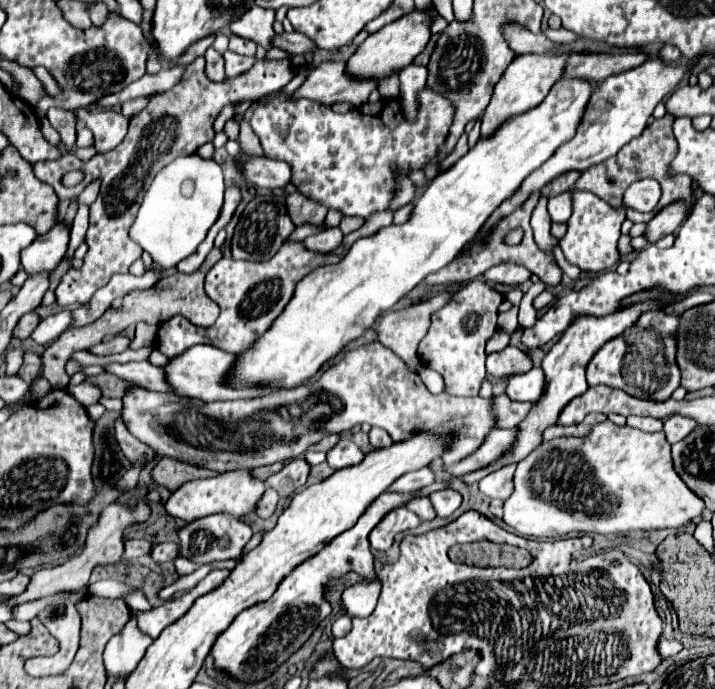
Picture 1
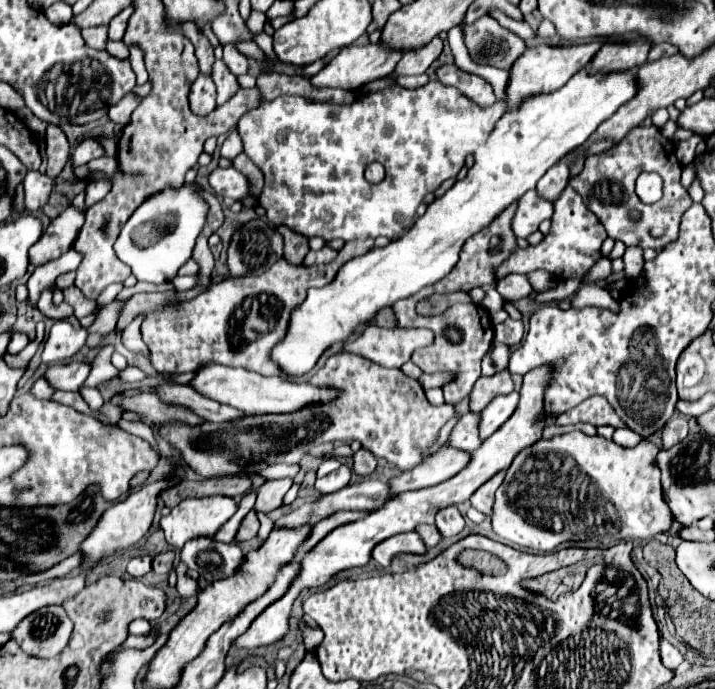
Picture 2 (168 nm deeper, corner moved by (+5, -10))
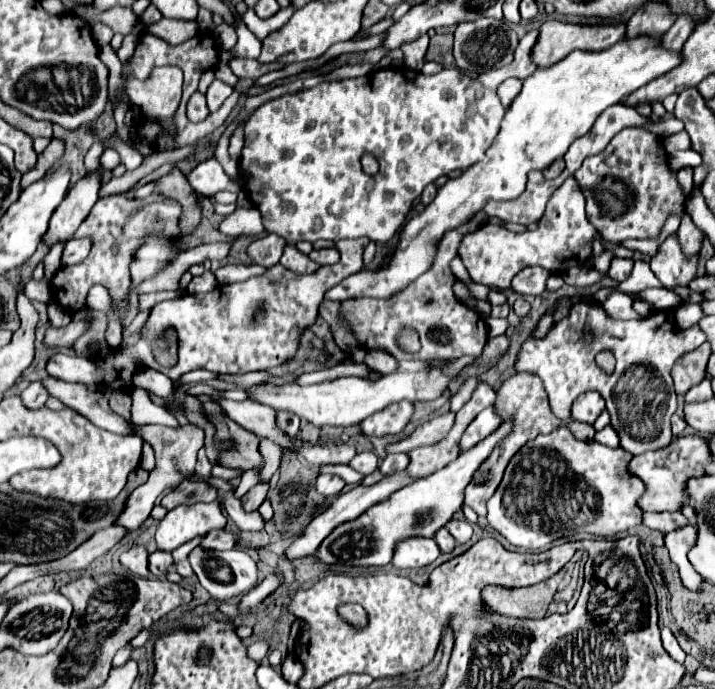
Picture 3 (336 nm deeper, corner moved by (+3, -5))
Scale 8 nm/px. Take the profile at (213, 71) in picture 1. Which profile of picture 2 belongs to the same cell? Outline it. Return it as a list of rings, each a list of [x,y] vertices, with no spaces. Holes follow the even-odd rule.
[[[199,74],[199,78],[191,86],[189,104],[193,114],[199,114],[199,116],[205,116],[211,110],[215,110],[215,84],[211,76]]]

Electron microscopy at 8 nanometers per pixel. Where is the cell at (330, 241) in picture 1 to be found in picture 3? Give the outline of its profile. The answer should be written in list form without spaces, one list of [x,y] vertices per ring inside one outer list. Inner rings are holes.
[[[335,247],[333,249],[313,249],[309,257],[319,265],[333,265],[339,261],[339,251]]]

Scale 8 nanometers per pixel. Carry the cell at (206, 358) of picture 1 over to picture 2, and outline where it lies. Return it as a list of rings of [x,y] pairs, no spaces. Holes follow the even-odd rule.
[[[215,362],[199,368],[191,386],[195,390],[199,390],[201,394],[205,394],[207,398],[229,404],[233,408],[239,408],[245,414],[291,414],[295,410],[303,410],[303,406],[335,402],[335,398],[339,398],[339,394],[341,394],[337,388],[319,388],[309,382],[295,384],[281,376],[267,378],[257,372],[249,372],[243,368],[227,368],[227,366],[215,364]]]

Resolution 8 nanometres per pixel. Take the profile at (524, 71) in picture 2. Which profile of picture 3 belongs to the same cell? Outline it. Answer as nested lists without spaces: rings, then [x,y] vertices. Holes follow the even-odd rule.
[[[545,21],[539,29],[539,37],[537,43],[531,49],[531,61],[543,69],[543,67],[551,67],[555,63],[559,63],[561,59],[565,59],[571,51],[581,49],[581,51],[605,51],[611,45],[615,45],[625,33],[625,25],[569,25],[569,23],[561,23],[561,21]]]

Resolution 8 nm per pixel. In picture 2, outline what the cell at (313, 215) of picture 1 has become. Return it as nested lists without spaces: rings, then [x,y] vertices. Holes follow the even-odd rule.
[[[281,226],[279,232],[285,238],[283,258],[287,258],[287,262],[291,262],[291,264],[303,264],[303,258],[309,252],[309,240],[301,234],[295,234],[293,230],[289,230],[285,226]]]

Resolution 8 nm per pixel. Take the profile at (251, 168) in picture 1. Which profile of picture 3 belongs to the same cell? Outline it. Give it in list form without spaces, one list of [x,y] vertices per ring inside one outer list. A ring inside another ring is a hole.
[[[217,159],[201,161],[189,175],[189,185],[203,195],[213,197],[219,191],[227,191],[231,187],[231,177],[223,171],[223,167],[217,163]]]

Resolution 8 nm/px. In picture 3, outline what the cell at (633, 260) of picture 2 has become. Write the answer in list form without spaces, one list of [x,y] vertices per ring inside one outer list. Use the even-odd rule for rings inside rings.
[[[613,259],[611,267],[609,267],[609,277],[613,277],[615,281],[623,281],[631,275],[633,271],[633,259]]]

